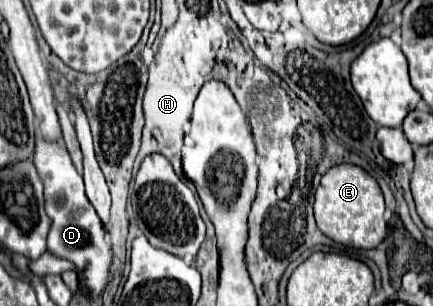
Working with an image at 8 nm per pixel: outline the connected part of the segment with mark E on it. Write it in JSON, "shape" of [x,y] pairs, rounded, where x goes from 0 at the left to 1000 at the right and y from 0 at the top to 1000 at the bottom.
{"shape":[[[783,536],[755,556],[727,627],[727,719],[737,752],[764,784],[811,810],[871,810],[894,771],[894,732],[885,712],[889,654],[885,627],[861,575],[820,536]]]}

